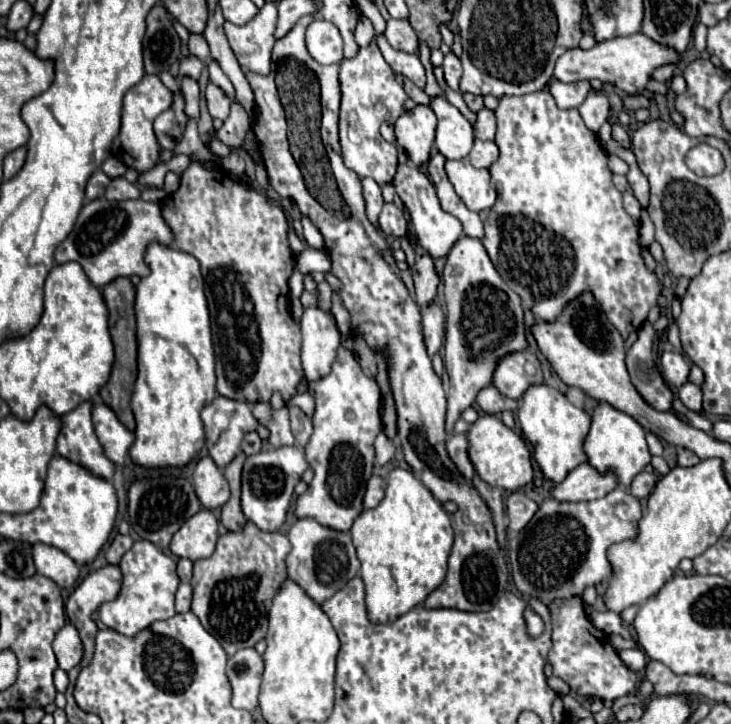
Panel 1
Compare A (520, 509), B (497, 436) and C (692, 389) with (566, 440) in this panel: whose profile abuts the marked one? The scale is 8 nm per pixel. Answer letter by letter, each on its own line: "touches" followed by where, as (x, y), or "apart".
A: apart
B: touches (527, 443)
C: apart

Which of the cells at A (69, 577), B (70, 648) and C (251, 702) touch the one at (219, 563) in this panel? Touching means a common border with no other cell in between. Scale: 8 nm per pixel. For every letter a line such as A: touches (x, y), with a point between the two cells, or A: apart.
A: apart
B: apart
C: touches (240, 649)

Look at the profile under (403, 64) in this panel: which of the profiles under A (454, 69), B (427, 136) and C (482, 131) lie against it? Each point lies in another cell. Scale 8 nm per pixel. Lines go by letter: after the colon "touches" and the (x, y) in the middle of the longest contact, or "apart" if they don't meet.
A: apart
B: apart
C: apart

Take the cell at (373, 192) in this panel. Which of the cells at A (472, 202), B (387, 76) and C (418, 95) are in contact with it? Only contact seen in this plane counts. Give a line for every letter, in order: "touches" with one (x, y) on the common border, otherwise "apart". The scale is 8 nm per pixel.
A: apart
B: touches (372, 179)
C: apart

